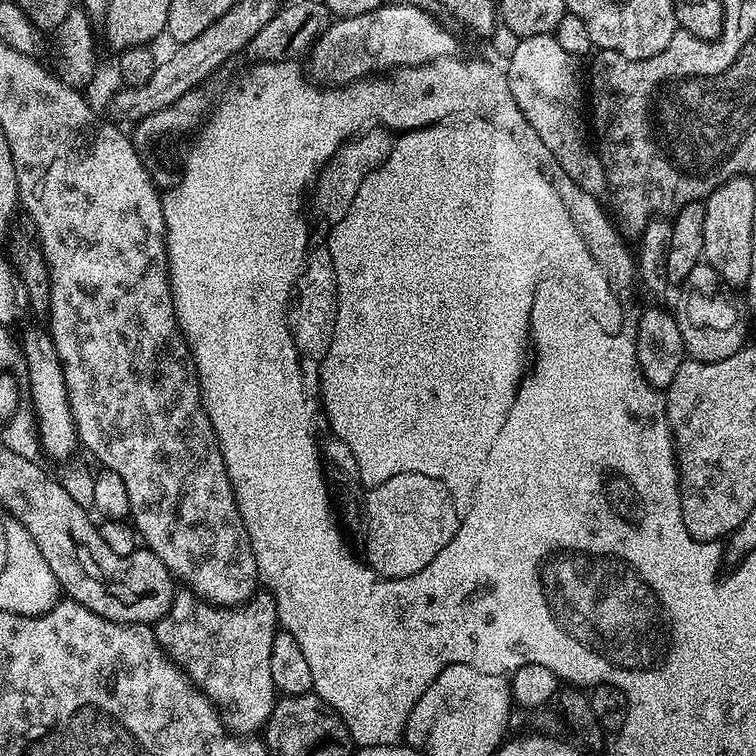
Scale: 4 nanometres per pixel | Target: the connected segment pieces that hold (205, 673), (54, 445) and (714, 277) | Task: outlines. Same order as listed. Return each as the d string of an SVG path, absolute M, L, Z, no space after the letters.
M180 590L172 599L170 610L156 621L154 627L164 651L216 705L220 721L229 733L256 734L263 729L278 699L274 678L270 678L270 646L274 646L278 621L276 603L268 591L257 591L246 603L237 604L234 608L218 608L191 590Z
M32 322L24 328L24 340L22 336L22 366L28 370L28 390L26 392L32 395L31 411L36 417L36 430L40 437L40 447L43 455L50 456L54 460L64 460L71 454L75 448L78 448L78 437L76 434L76 423L70 410L68 401L68 391L66 390L66 378L62 374L62 364L58 358L58 352L54 350L52 335L49 334L47 327L40 322Z
M707 262L694 266L694 270L686 274L684 283L679 285L680 297L676 300L674 315L678 330L682 330L685 353L691 359L718 362L722 358L730 358L730 354L744 347L749 339L744 312L739 302L727 291L731 292Z

